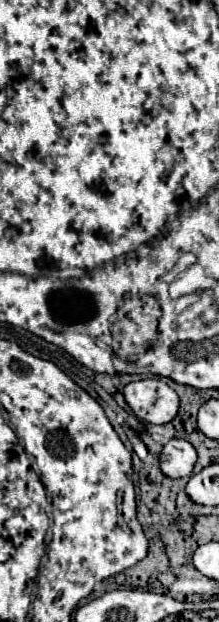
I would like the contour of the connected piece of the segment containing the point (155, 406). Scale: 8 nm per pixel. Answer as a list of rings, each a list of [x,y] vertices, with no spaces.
[[[161,379],[133,381],[123,391],[133,413],[153,425],[163,425],[175,419],[179,411],[179,395]]]

